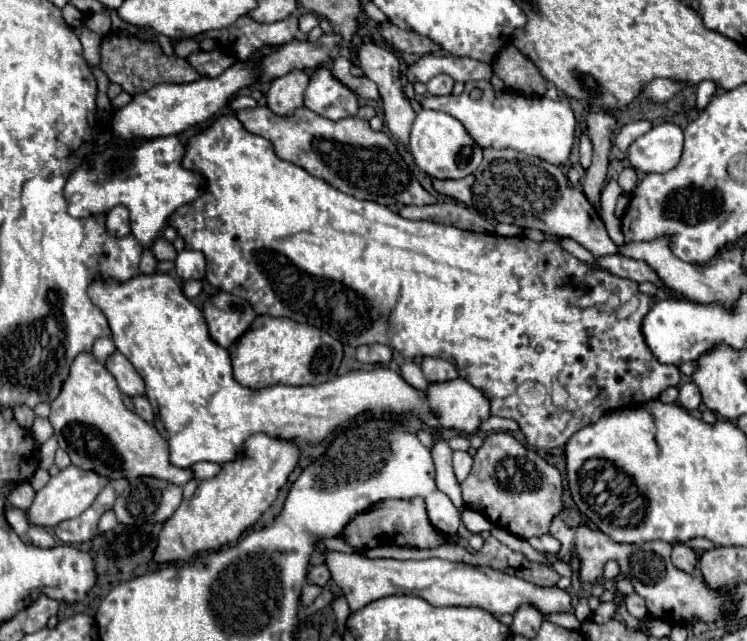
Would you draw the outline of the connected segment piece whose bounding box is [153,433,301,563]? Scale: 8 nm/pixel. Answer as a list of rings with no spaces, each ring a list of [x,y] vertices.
[[[265,433],[251,435],[241,445],[237,459],[223,463],[215,477],[201,481],[193,497],[183,499],[179,509],[163,523],[153,561],[183,563],[201,551],[235,543],[241,533],[249,529],[277,499],[277,493],[287,483],[289,473],[299,461],[299,455],[301,447],[295,441],[275,439]]]

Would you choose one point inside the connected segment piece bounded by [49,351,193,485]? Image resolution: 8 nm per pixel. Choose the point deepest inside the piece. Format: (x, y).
(89, 417)

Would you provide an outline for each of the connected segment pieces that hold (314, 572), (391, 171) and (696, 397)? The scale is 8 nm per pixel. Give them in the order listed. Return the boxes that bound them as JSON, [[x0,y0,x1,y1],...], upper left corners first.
[[307,563,331,585],[235,107,437,211],[679,383,701,411]]

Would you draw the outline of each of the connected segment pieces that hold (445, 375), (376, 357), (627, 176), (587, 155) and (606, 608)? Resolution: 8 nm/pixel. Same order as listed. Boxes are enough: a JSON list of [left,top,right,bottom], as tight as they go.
[[421,357,459,385],[357,343,393,365],[619,169,637,193],[579,133,591,169],[593,601,617,623]]

